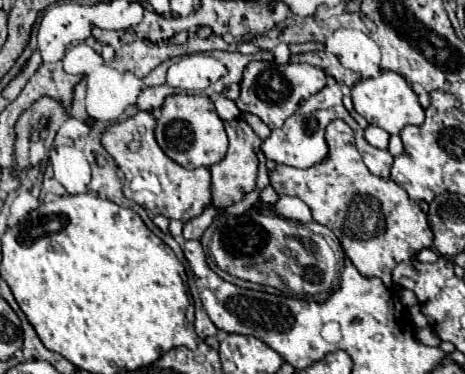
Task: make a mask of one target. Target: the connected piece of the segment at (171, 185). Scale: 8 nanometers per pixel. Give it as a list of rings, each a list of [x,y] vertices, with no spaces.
[[[136,112],[132,118],[124,122],[110,124],[102,132],[102,146],[116,160],[118,168],[124,172],[124,196],[140,204],[150,216],[162,214],[172,220],[188,222],[202,214],[206,206],[212,202],[210,192],[210,170],[194,168],[188,170],[174,160],[170,160],[158,146],[154,138],[156,120],[150,112]]]

